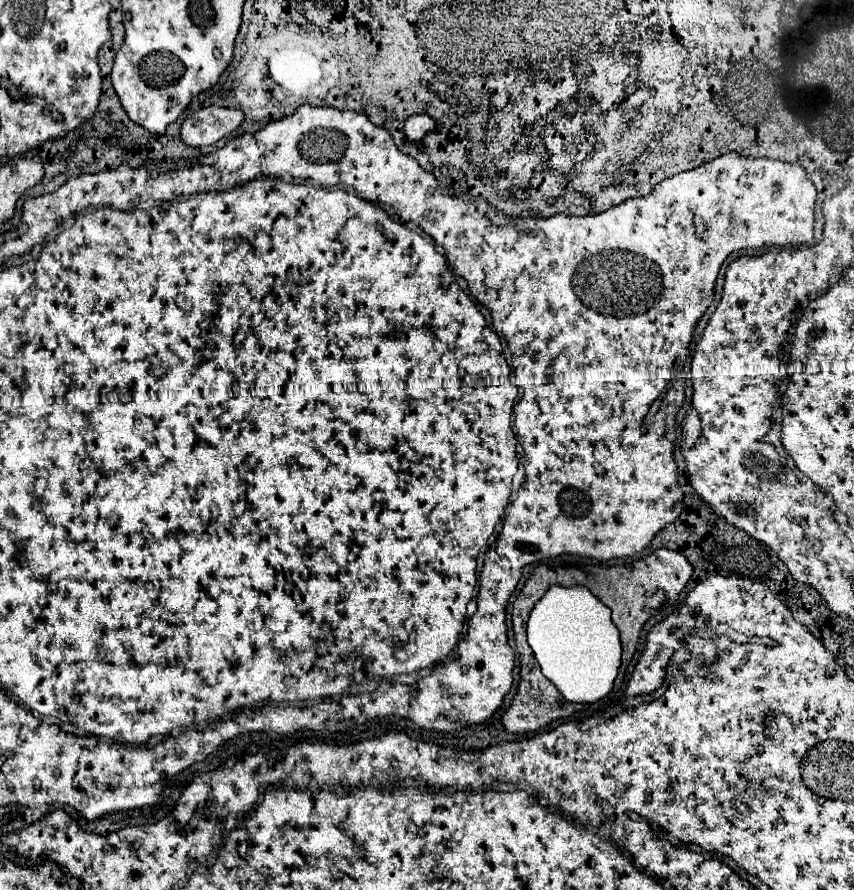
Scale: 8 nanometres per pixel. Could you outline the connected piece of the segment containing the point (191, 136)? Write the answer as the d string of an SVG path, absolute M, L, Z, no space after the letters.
M210 106L198 112L192 112L182 124L182 140L188 146L208 146L226 138L232 130L236 130L244 120L240 110Z

